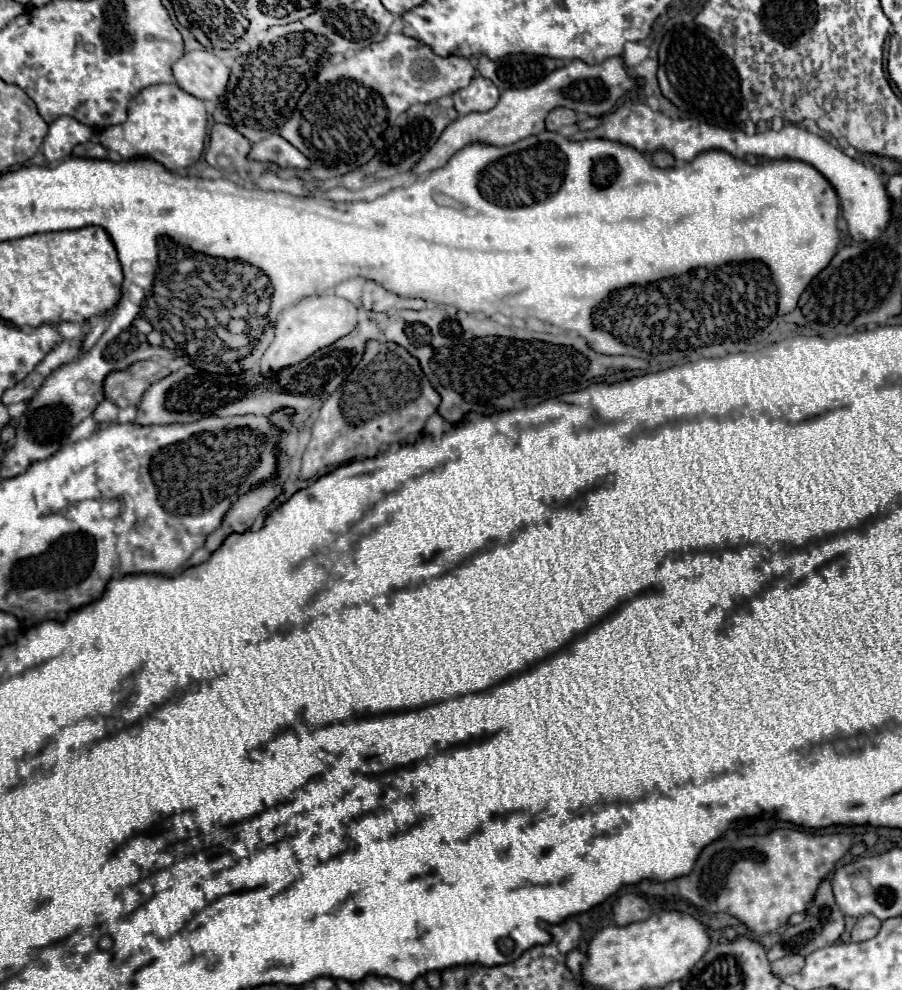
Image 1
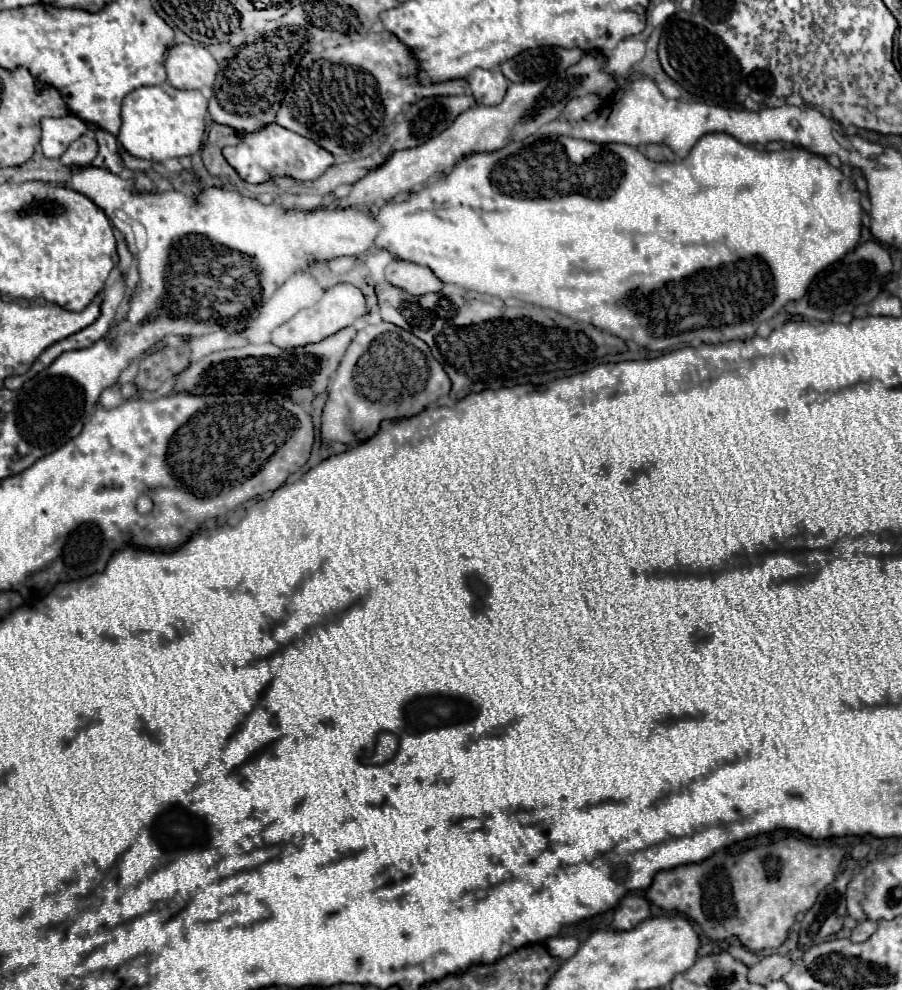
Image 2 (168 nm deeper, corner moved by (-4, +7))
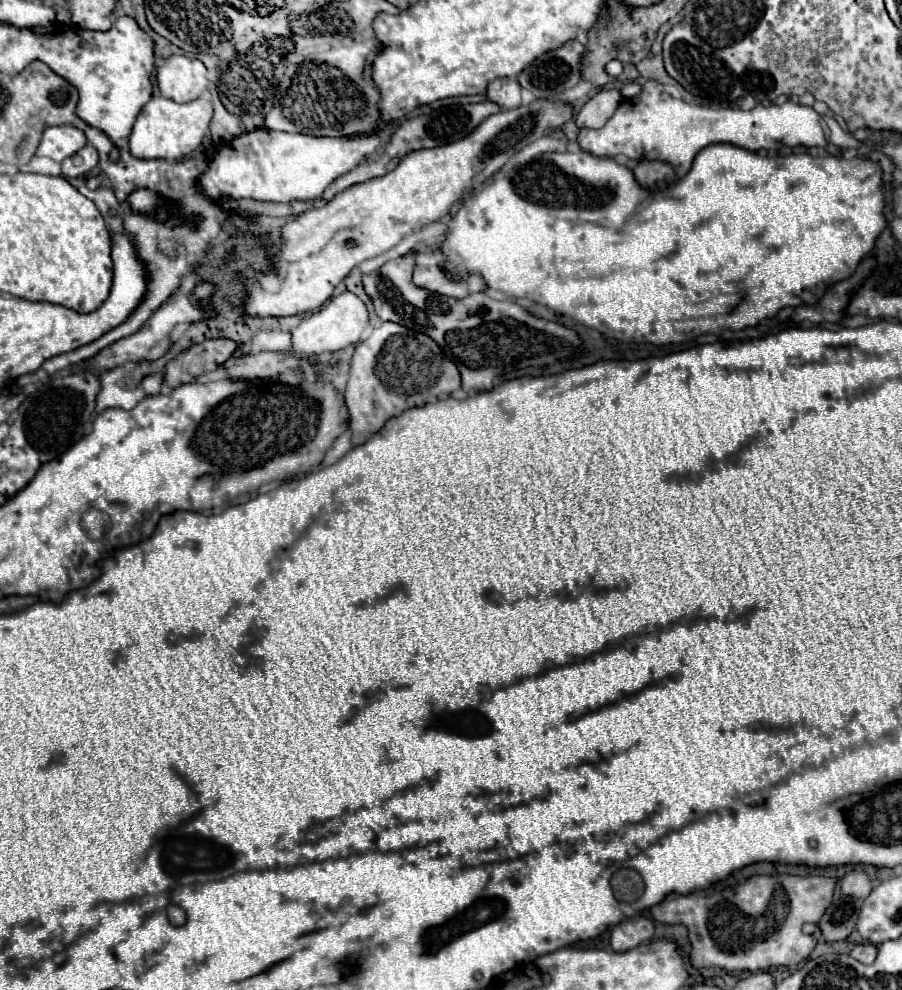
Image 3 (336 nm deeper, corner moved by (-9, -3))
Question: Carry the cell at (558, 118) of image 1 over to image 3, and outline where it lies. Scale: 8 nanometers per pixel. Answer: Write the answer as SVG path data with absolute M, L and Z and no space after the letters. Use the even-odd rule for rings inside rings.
M599 90L577 114L579 128L601 128L617 110L623 96L619 90Z

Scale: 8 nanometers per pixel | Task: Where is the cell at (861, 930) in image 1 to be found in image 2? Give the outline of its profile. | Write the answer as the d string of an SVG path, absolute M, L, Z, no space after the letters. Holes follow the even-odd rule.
M864 920L864 922L860 922L860 924L852 930L852 940L854 940L854 942L864 942L864 940L868 940L868 938L876 932L876 928L878 928L878 922L874 922L874 920Z

